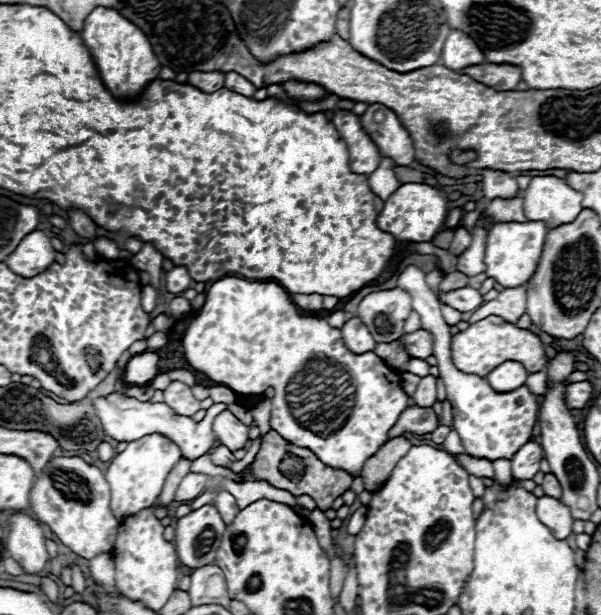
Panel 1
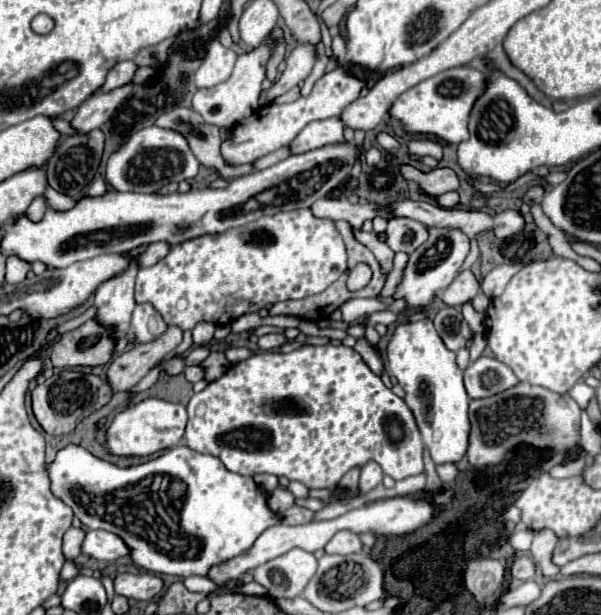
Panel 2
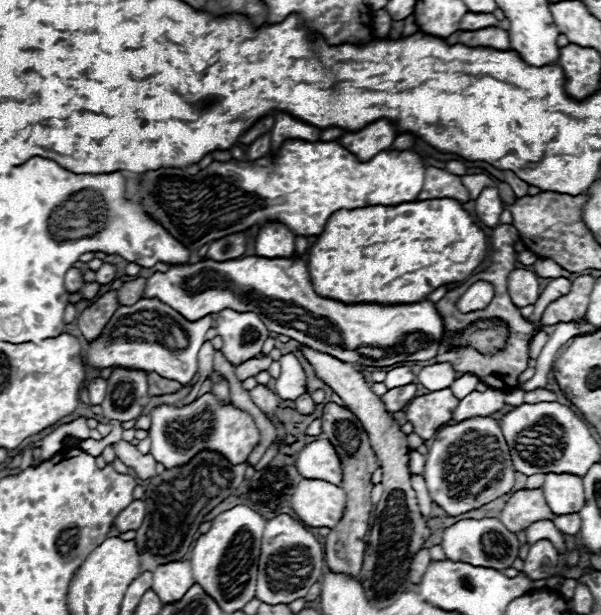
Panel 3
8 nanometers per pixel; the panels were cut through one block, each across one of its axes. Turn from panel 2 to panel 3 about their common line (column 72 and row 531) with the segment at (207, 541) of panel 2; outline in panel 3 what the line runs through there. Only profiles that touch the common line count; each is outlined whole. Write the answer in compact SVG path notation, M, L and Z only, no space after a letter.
M482 518L482 520L460 520L444 530L442 536L444 554L454 562L470 562L474 566L490 566L496 570L510 568L518 558L520 540L512 534L498 518Z

